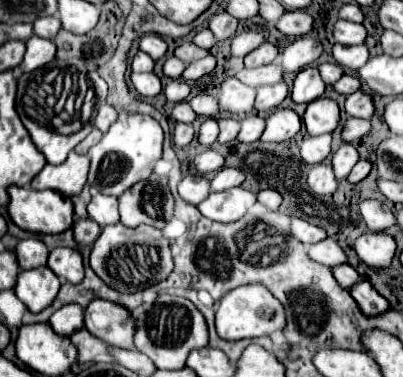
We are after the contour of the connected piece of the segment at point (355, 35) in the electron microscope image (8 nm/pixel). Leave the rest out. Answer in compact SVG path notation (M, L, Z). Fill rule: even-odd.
M337 21L335 29L333 29L335 41L341 45L359 45L365 43L367 37L367 29L359 23L351 23L351 21Z

